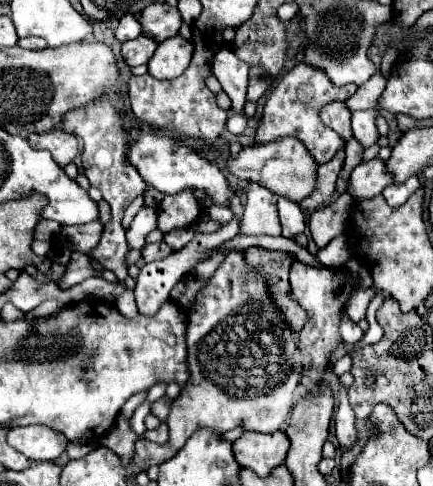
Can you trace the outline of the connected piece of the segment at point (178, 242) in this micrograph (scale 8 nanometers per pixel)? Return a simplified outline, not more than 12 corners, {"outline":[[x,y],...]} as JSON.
{"outline":[[193,229],[173,230],[165,243],[173,250],[182,249],[193,238]]}

